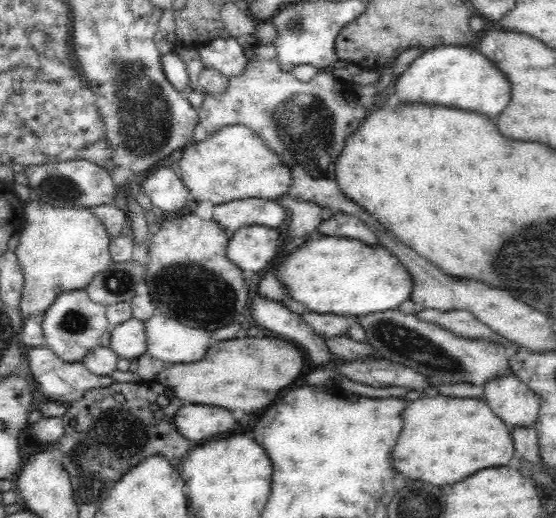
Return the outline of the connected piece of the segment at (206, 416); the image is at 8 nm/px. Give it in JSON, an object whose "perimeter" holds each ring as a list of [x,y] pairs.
{"perimeter":[[[184,402],[176,409],[170,422],[174,429],[190,441],[204,441],[212,437],[224,437],[236,429],[236,417],[222,407],[204,407]]]}

